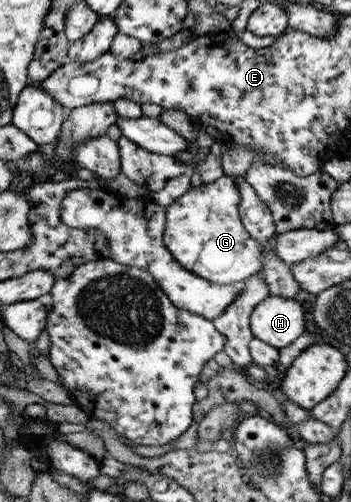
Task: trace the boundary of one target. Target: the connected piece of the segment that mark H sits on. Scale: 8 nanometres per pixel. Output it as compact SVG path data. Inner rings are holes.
M268 296L251 315L254 339L276 349L294 344L305 331L304 325L304 309L296 299L287 297Z

